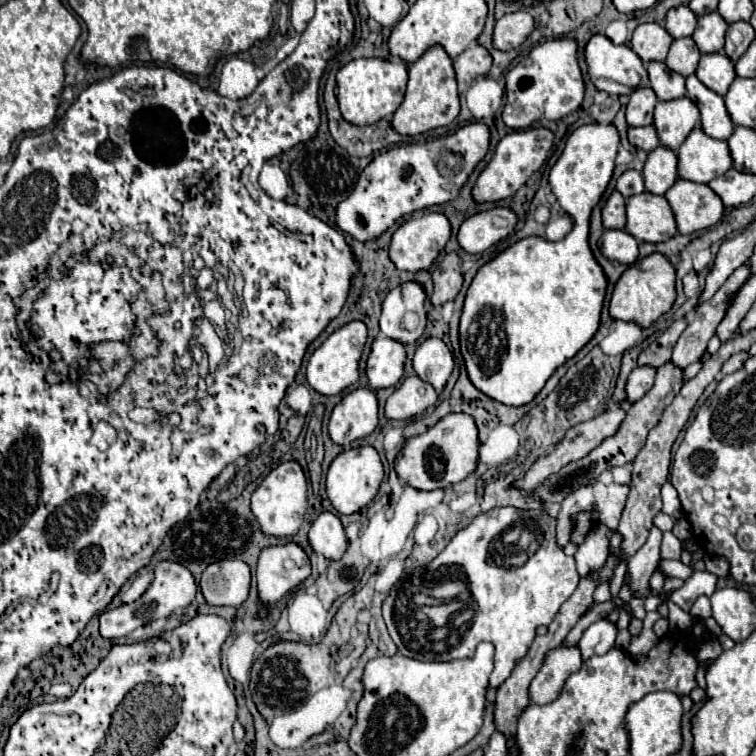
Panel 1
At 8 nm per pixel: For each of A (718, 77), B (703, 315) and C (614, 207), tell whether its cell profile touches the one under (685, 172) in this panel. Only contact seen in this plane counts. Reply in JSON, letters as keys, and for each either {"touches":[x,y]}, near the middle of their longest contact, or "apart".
{"A":"apart","B":"apart","C":"apart"}

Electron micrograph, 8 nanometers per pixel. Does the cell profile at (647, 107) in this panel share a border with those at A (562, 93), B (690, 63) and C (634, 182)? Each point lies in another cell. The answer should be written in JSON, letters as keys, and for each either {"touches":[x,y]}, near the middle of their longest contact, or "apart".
{"A":"apart","B":"apart","C":"apart"}

